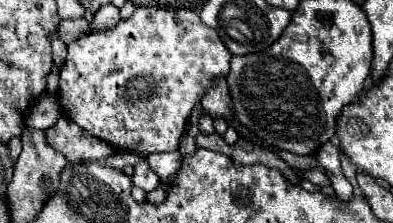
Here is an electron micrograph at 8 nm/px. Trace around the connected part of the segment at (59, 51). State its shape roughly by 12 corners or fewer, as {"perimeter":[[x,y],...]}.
{"perimeter":[[52,40],[54,64],[60,68],[66,58],[66,44],[62,40]]}

